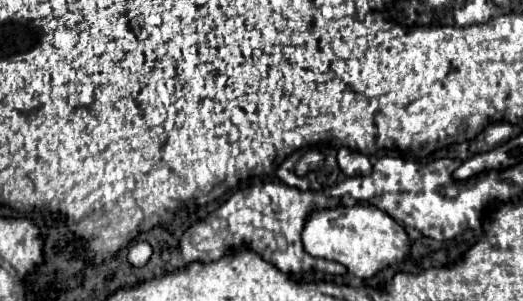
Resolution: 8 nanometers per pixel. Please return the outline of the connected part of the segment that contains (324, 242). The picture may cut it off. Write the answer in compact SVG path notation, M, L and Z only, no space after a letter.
M337 206L313 210L303 228L303 244L311 256L341 262L359 278L371 278L381 268L403 260L409 254L409 242L403 226L375 206Z

